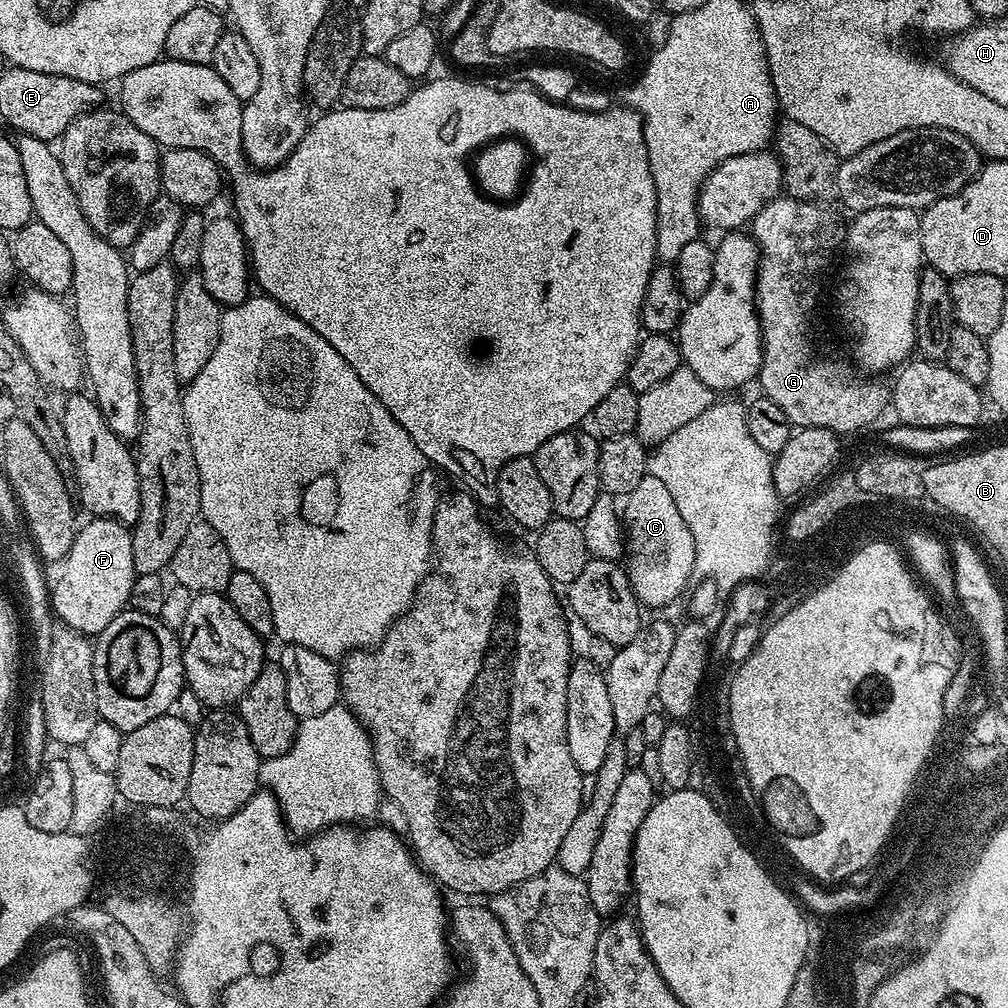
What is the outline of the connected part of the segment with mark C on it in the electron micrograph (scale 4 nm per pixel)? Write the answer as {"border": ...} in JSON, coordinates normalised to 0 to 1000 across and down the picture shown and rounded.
{"border":[[[646,470],[641,471],[637,474],[633,481],[630,482],[629,486],[624,492],[620,493],[619,500],[621,500],[621,506],[619,505],[617,514],[621,519],[621,566],[623,568],[623,576],[627,581],[627,587],[631,591],[631,596],[635,598],[636,602],[643,603],[657,603],[667,598],[680,583],[685,571],[688,569],[690,560],[690,547],[688,546],[688,536],[685,531],[685,526],[677,517],[677,512],[673,509],[673,504],[669,501],[668,494],[665,491],[665,486],[662,486],[661,482],[658,481],[653,474],[649,474]]]}

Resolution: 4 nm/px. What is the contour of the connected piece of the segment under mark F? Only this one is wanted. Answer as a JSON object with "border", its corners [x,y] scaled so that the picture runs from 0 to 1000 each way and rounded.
{"border":[[[91,514],[83,525],[76,527],[71,533],[71,544],[62,557],[63,564],[60,567],[60,576],[56,579],[56,587],[51,588],[50,599],[55,610],[63,614],[63,618],[75,627],[97,629],[114,611],[124,606],[127,590],[131,584],[133,568],[131,566],[131,530],[124,521],[110,514]]]}

